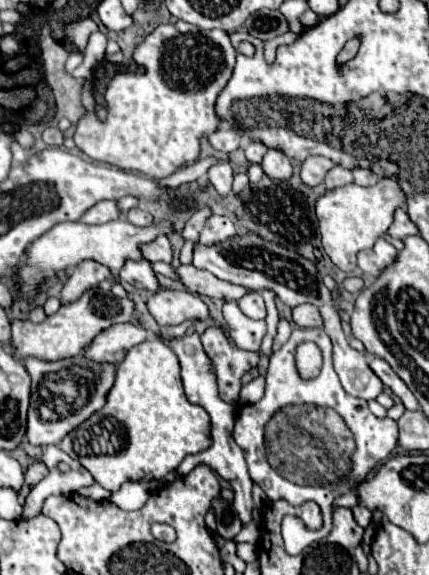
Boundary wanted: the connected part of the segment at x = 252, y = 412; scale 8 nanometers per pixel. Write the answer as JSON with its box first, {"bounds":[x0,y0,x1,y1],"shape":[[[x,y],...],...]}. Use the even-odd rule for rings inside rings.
{"bounds":[234,328,398,554],"shape":[[[294,328],[290,340],[278,350],[272,352],[270,358],[270,368],[266,374],[266,390],[264,396],[254,402],[254,404],[240,404],[236,408],[236,426],[234,426],[234,440],[236,444],[244,450],[246,462],[248,462],[248,472],[254,484],[258,484],[266,496],[270,500],[286,500],[294,506],[300,506],[304,502],[316,502],[322,510],[322,518],[324,524],[320,530],[310,530],[300,518],[284,518],[284,526],[282,526],[282,538],[284,538],[284,548],[288,554],[300,554],[304,552],[310,545],[320,541],[324,536],[330,534],[332,530],[332,500],[348,490],[352,490],[354,484],[328,484],[328,486],[298,486],[286,478],[282,478],[266,460],[266,446],[264,446],[264,428],[270,422],[270,418],[284,406],[298,406],[298,404],[314,404],[314,406],[328,406],[334,408],[340,418],[346,422],[346,426],[352,430],[354,434],[354,442],[356,442],[356,450],[352,452],[350,460],[352,460],[352,478],[348,482],[362,482],[366,478],[366,474],[382,460],[388,458],[388,454],[396,448],[398,442],[398,424],[392,418],[378,418],[368,410],[368,402],[356,396],[350,396],[342,384],[338,374],[332,368],[332,344],[330,338],[324,334],[322,328]],[[304,340],[312,340],[322,348],[322,356],[324,356],[324,366],[322,372],[318,374],[318,378],[304,382],[294,366],[294,348],[304,342]]]}

